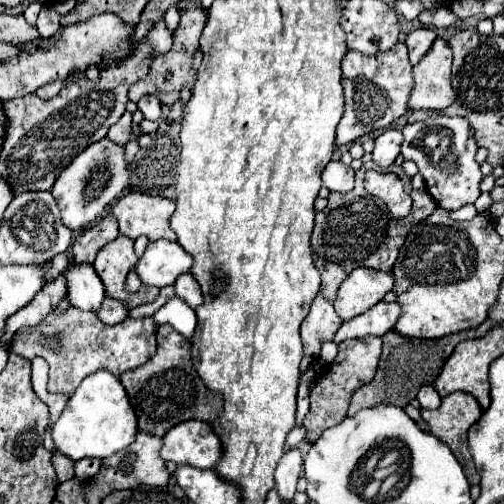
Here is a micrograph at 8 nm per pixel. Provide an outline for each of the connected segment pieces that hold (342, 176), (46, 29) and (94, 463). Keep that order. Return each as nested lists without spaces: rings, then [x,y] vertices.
[[[331,161],[325,171],[323,171],[323,185],[329,191],[337,191],[337,193],[347,193],[353,189],[353,169],[343,165],[341,161]]]
[[[45,5],[37,17],[37,29],[41,37],[53,37],[59,29],[59,15],[51,5]]]
[[[83,459],[75,463],[75,477],[77,479],[91,479],[101,467],[101,459]]]

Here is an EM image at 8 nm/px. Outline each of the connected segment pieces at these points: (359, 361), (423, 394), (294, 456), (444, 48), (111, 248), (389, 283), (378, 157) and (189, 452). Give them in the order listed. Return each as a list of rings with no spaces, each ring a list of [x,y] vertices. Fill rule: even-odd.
[[[363,337],[339,343],[339,355],[327,367],[325,375],[321,377],[321,381],[317,381],[317,385],[311,391],[311,409],[303,421],[309,443],[315,443],[325,429],[341,423],[341,419],[347,415],[353,391],[365,383],[371,383],[379,355],[381,355],[381,337]]]
[[[425,385],[425,387],[421,387],[419,393],[417,393],[417,401],[419,401],[421,409],[435,409],[435,407],[439,407],[441,397],[439,397],[439,393],[433,389],[433,385]]]
[[[297,447],[287,449],[283,453],[283,459],[279,461],[279,465],[275,469],[275,485],[277,485],[279,497],[293,499],[301,473],[303,473],[303,455],[301,455],[301,451]]]
[[[435,39],[433,47],[423,59],[413,65],[413,89],[409,95],[409,109],[443,111],[455,99],[451,87],[451,49],[443,39]]]
[[[119,235],[117,239],[107,243],[97,253],[97,259],[93,263],[97,275],[101,277],[101,281],[105,285],[105,295],[119,299],[121,303],[125,303],[127,309],[145,305],[145,303],[153,303],[159,295],[157,287],[141,287],[137,293],[129,293],[125,289],[127,273],[135,267],[137,261],[139,259],[133,251],[133,241]]]
[[[357,267],[349,273],[349,277],[341,283],[335,311],[343,321],[349,321],[363,311],[371,309],[375,303],[383,299],[385,293],[393,289],[393,275],[381,273],[369,267]]]
[[[387,129],[383,135],[377,137],[375,141],[375,149],[373,149],[373,161],[381,167],[389,167],[393,165],[393,161],[399,155],[403,143],[403,133],[397,129]]]
[[[187,421],[171,427],[163,435],[161,459],[173,463],[185,463],[199,469],[213,469],[221,459],[221,441],[209,423]]]

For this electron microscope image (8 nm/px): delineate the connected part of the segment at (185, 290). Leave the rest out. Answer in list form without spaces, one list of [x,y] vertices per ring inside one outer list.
[[[183,273],[179,275],[179,279],[175,281],[175,293],[185,299],[189,303],[189,307],[197,307],[203,303],[203,295],[201,295],[201,289],[199,289],[199,283],[195,281],[195,277],[191,273]]]

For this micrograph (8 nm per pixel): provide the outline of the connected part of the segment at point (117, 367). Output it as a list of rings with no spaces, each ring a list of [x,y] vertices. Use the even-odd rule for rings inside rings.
[[[65,301],[55,311],[51,311],[39,325],[23,327],[21,331],[17,331],[11,343],[11,351],[27,359],[33,359],[35,355],[43,357],[49,363],[49,393],[73,395],[75,387],[87,375],[99,369],[109,369],[109,373],[119,377],[121,373],[147,363],[147,359],[151,359],[157,349],[155,333],[157,325],[153,317],[125,319],[117,325],[105,325],[97,319],[95,313],[79,311]],[[43,337],[55,337],[55,347],[45,347]]]

